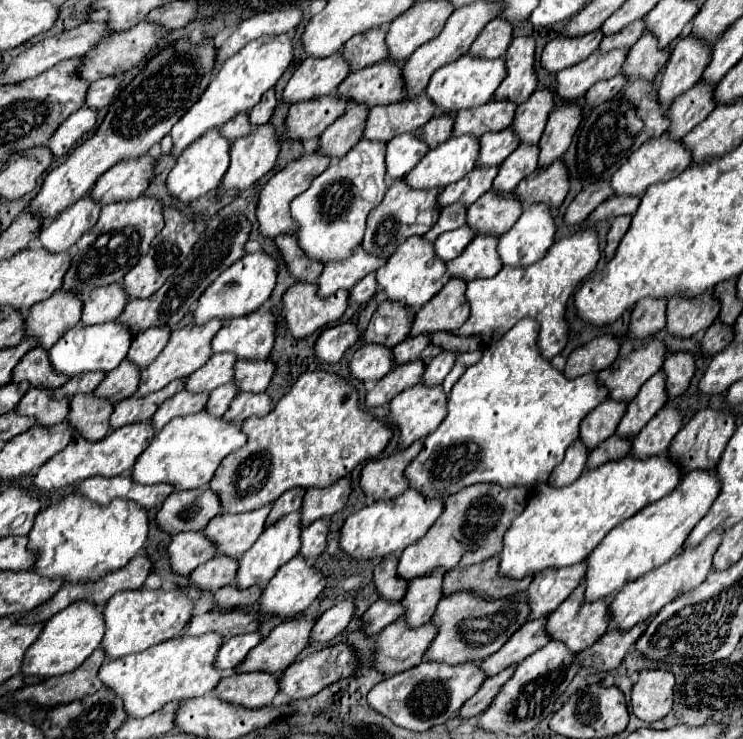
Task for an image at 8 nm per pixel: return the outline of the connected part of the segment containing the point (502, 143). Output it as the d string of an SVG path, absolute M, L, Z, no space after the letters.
M510 127L498 133L482 135L476 167L498 167L518 145L518 137Z

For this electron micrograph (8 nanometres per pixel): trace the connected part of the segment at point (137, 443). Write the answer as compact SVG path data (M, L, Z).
M146 421L146 423L124 425L96 443L90 443L84 437L76 437L64 451L54 455L50 461L46 461L40 467L40 471L34 477L34 485L38 489L54 493L58 489L76 485L78 481L88 479L88 477L108 477L110 479L110 477L118 477L122 473L128 473L132 469L136 457L150 445L154 435L156 435L156 431L150 429L150 425Z

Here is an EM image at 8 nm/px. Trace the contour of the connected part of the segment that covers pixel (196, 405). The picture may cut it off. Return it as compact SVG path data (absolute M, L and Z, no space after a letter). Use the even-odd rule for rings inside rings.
M180 391L158 407L158 411L150 419L150 425L156 431L160 431L174 417L186 417L186 415L192 415L192 413L200 413L206 405L206 399L208 399L208 393Z

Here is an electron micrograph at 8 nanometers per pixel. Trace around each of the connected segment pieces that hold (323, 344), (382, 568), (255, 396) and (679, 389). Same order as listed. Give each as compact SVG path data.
M342 323L322 331L314 345L314 353L324 363L338 363L348 347L358 341L358 329L354 323Z
M390 555L376 565L374 577L372 577L378 597L388 603L398 603L408 587L408 581L396 575L396 565L398 565L398 557Z
M240 393L230 403L228 411L222 415L228 423L240 425L248 417L264 417L272 409L272 401L266 393Z
M676 353L664 359L662 369L666 377L666 393L668 399L682 395L694 375L694 359L688 353Z

